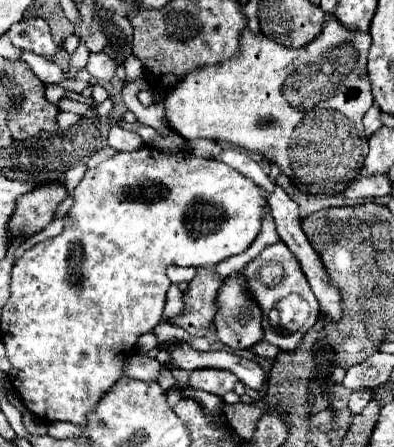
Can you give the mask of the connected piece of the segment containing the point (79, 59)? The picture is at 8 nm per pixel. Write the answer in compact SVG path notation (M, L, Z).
M81 40L79 48L75 50L75 54L71 54L69 70L65 72L65 78L67 78L67 80L75 80L75 78L77 78L77 72L85 68L87 58L89 58L89 50L87 50L87 46L85 46L85 44L83 44L83 40Z

